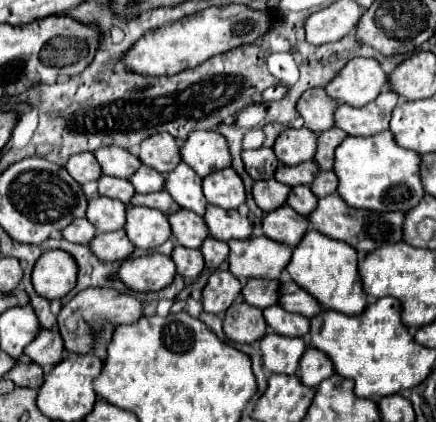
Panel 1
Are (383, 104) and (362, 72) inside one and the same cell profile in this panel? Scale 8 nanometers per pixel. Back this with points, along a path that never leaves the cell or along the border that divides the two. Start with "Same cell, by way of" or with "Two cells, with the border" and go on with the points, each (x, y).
Two cells, with the border (339, 104), (364, 107), (364, 105), (374, 101), (383, 91), (383, 88), (388, 87)

